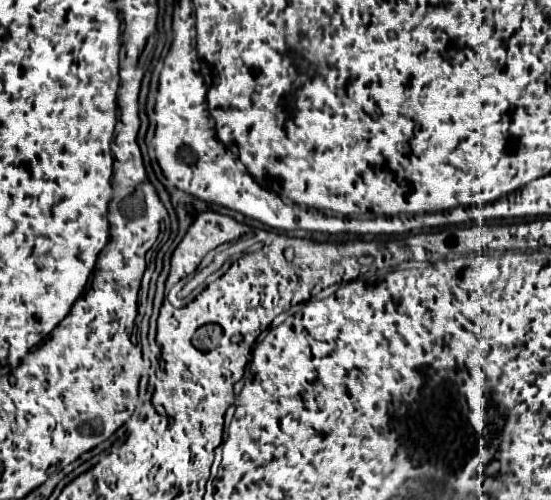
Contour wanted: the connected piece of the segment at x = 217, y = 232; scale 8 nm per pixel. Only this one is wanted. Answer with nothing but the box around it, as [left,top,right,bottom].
[165,210,249,290]

